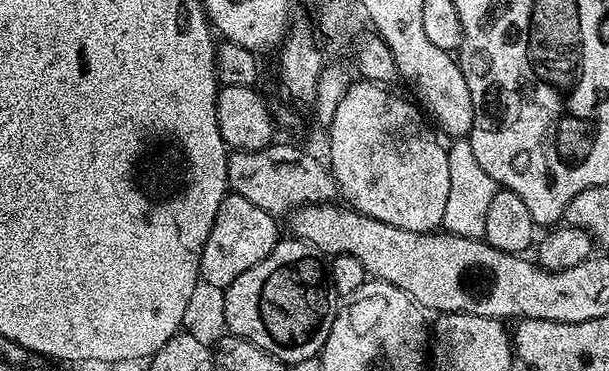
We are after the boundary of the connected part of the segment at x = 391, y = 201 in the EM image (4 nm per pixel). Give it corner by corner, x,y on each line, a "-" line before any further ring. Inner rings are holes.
354,79
336,107
327,135
329,160
338,193
348,207
364,216
399,226
412,232
435,232
443,225
443,210
447,206
447,190
451,190
451,174
447,170
447,148
412,99
404,100
384,84

